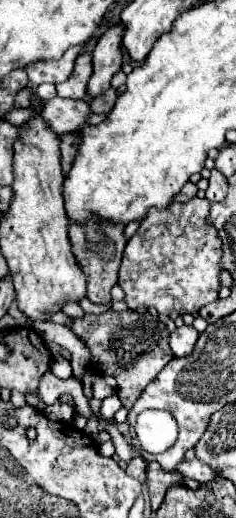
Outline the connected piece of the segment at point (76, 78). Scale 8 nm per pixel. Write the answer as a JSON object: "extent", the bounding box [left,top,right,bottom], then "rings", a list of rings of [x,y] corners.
{"extent":[57,54,91,98],"rings":[[[79,54],[75,60],[75,68],[71,72],[71,76],[57,84],[57,96],[61,98],[85,98],[85,88],[87,88],[87,80],[91,76],[91,54]]]}

